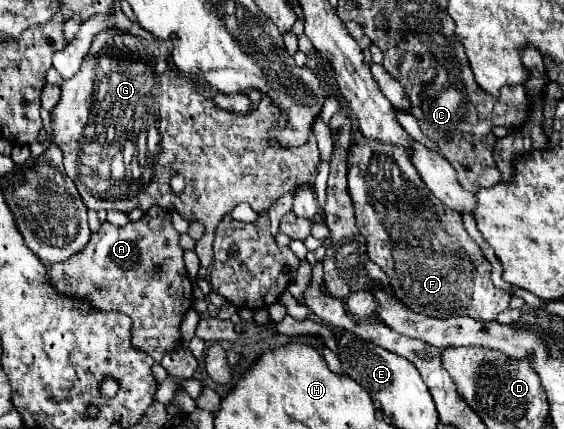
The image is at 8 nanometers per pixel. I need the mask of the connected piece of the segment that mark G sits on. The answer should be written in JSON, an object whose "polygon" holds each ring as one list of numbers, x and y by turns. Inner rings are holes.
{"polygon":[[106,31,106,35,98,35,96,39,96,45,92,49,92,55,86,55,80,71,62,83,62,97,56,105,56,109,52,111,52,141,58,143,64,151,64,169,68,173,68,177,72,181,76,181,76,185,84,187,84,197,82,201,86,203,88,209,94,209,94,211,100,211,100,209,120,209,120,211,132,211,132,209,142,209,142,211,148,211,152,205,154,207,160,207,164,211,178,211,188,223,194,223,194,221,200,221,204,225,204,241,198,241,196,243,196,253,198,253,198,259,200,259,200,265,202,267,208,267,212,263,212,241,214,241,214,233,216,233,216,225,220,223,220,219,224,219,224,215,228,215,238,203,250,203,252,209,262,215,262,213,268,213,272,205,276,205,276,201,284,195,284,193,290,193,294,191,296,185,300,183,310,183,312,181,312,175,316,175,316,167,320,163,320,151,318,151,318,145,316,145,316,137,314,137,314,129,310,131,310,137,308,137,308,143,304,143,304,147,276,147,276,143,270,143,268,139,268,133,272,131,272,127,276,127,276,123,280,123,280,119,284,117,284,113,280,113,280,107,274,107,272,99,268,99,266,103,262,101,262,105,258,107,258,111,254,115,236,115,236,113,230,113,226,109,220,109,218,105,214,105,212,99,206,99,202,97,198,91,196,91,197,81,183,76,178,76,172,67,168,65,168,55,172,53,172,41,170,39,156,39,156,41,146,41,146,39,140,39,140,37,132,37,132,35,120,35,120,31],[174,173,184,173,186,177,186,189,180,193,180,195,174,195,172,189,170,189,170,177]]}

